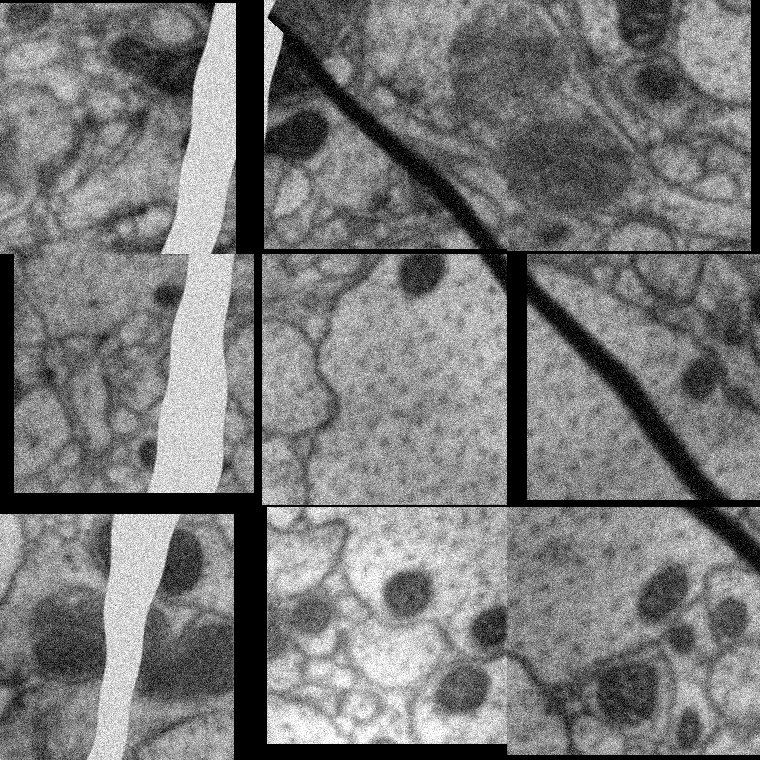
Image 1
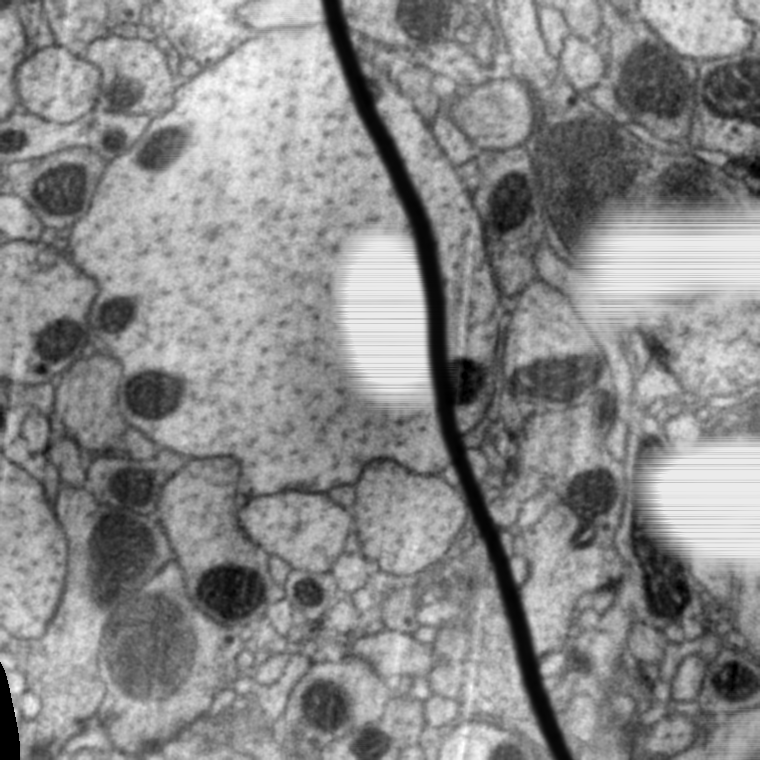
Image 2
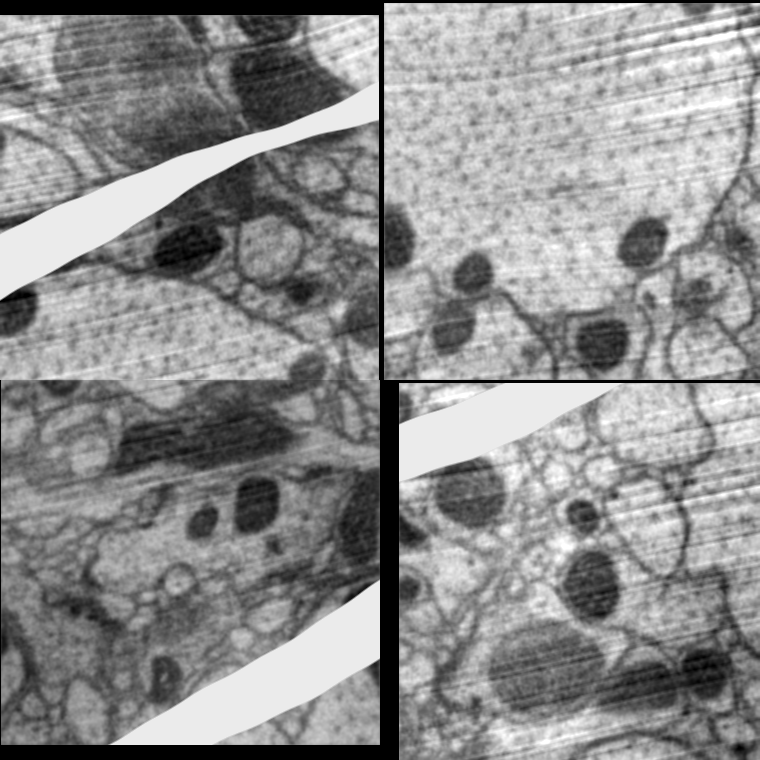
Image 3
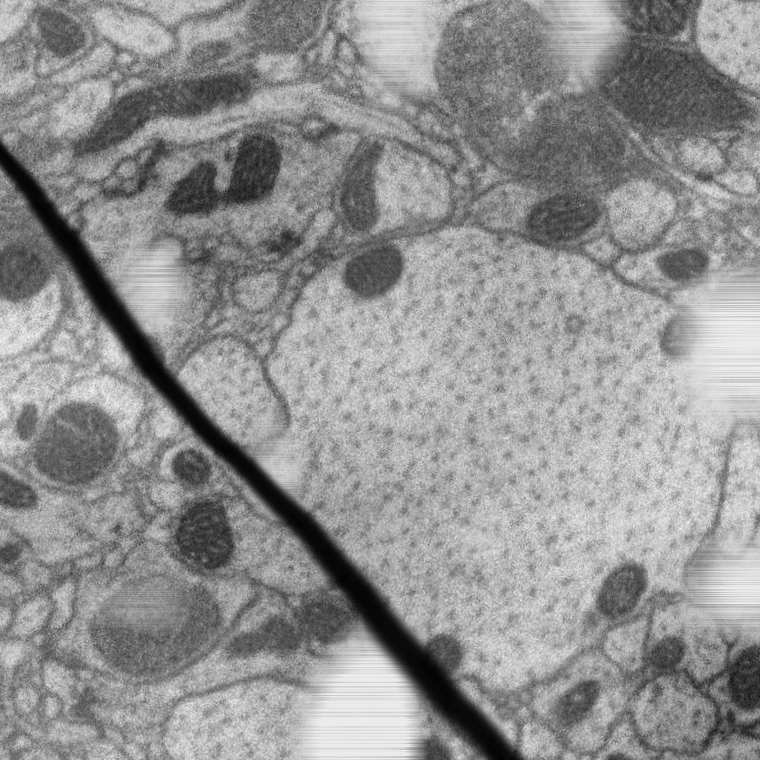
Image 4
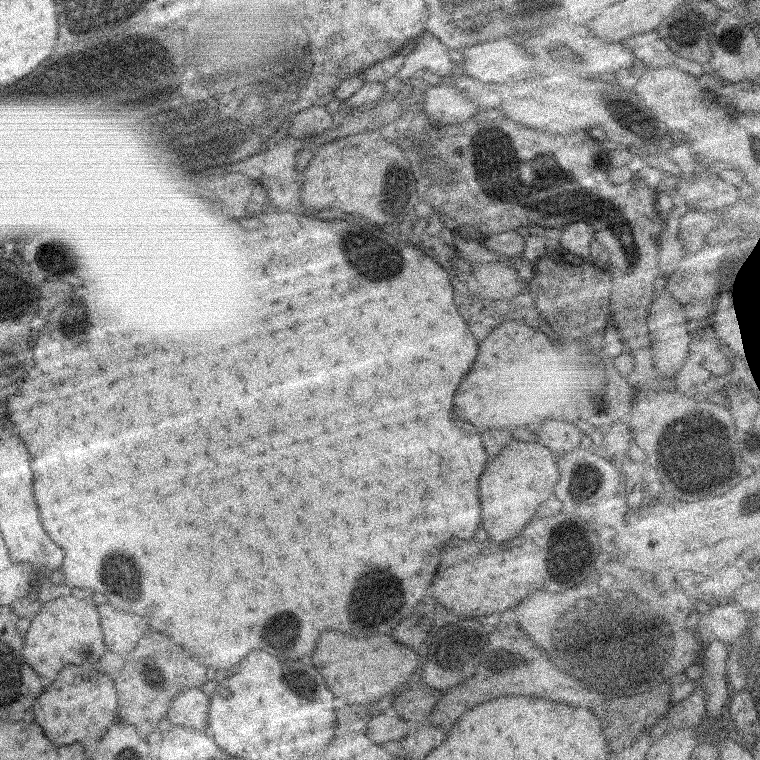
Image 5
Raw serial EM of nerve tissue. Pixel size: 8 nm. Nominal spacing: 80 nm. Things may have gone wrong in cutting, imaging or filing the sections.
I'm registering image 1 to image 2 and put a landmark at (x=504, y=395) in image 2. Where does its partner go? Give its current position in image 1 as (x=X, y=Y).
(x=411, y=219)

